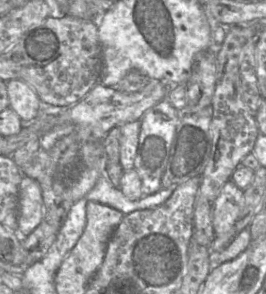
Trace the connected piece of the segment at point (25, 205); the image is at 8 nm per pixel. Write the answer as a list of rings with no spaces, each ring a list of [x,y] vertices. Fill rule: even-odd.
[[[23,175],[19,185],[18,227],[21,237],[28,236],[44,218],[44,203],[36,179]]]

